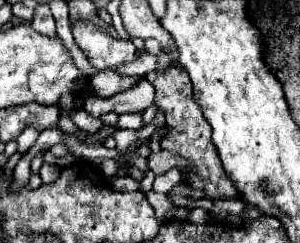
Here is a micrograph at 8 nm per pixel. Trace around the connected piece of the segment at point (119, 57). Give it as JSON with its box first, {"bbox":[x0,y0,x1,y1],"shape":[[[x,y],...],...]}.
{"bbox":[72,20,138,70],"shape":[[[78,20],[72,24],[72,34],[76,44],[88,56],[88,60],[100,70],[114,68],[120,62],[134,60],[138,50],[132,40],[112,38],[108,32],[100,30],[96,24],[88,20]]]}

